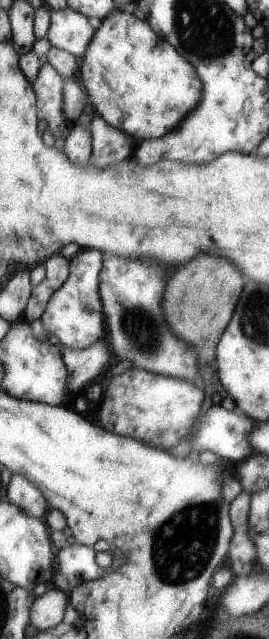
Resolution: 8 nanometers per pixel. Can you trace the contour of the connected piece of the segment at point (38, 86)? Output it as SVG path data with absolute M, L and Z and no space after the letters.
M49 62L40 67L37 79L32 82L37 92L37 109L41 121L47 123L56 138L67 137L73 123L64 113L64 84L61 74Z

